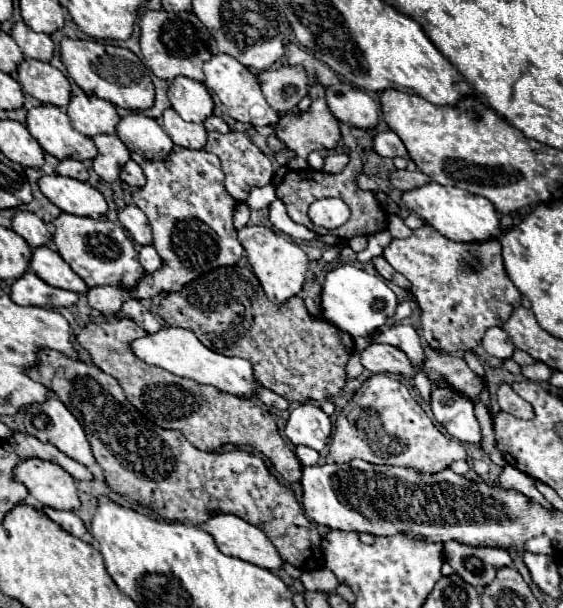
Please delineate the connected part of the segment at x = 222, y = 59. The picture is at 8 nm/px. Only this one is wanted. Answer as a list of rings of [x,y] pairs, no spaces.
[[[215,53],[203,65],[203,71],[205,71],[205,81],[203,83],[205,83],[205,87],[213,98],[215,115],[233,117],[237,121],[243,121],[243,123],[255,125],[255,127],[277,123],[279,113],[273,111],[269,107],[269,103],[265,101],[257,77],[243,63],[239,63],[235,57],[227,55],[227,53]]]

